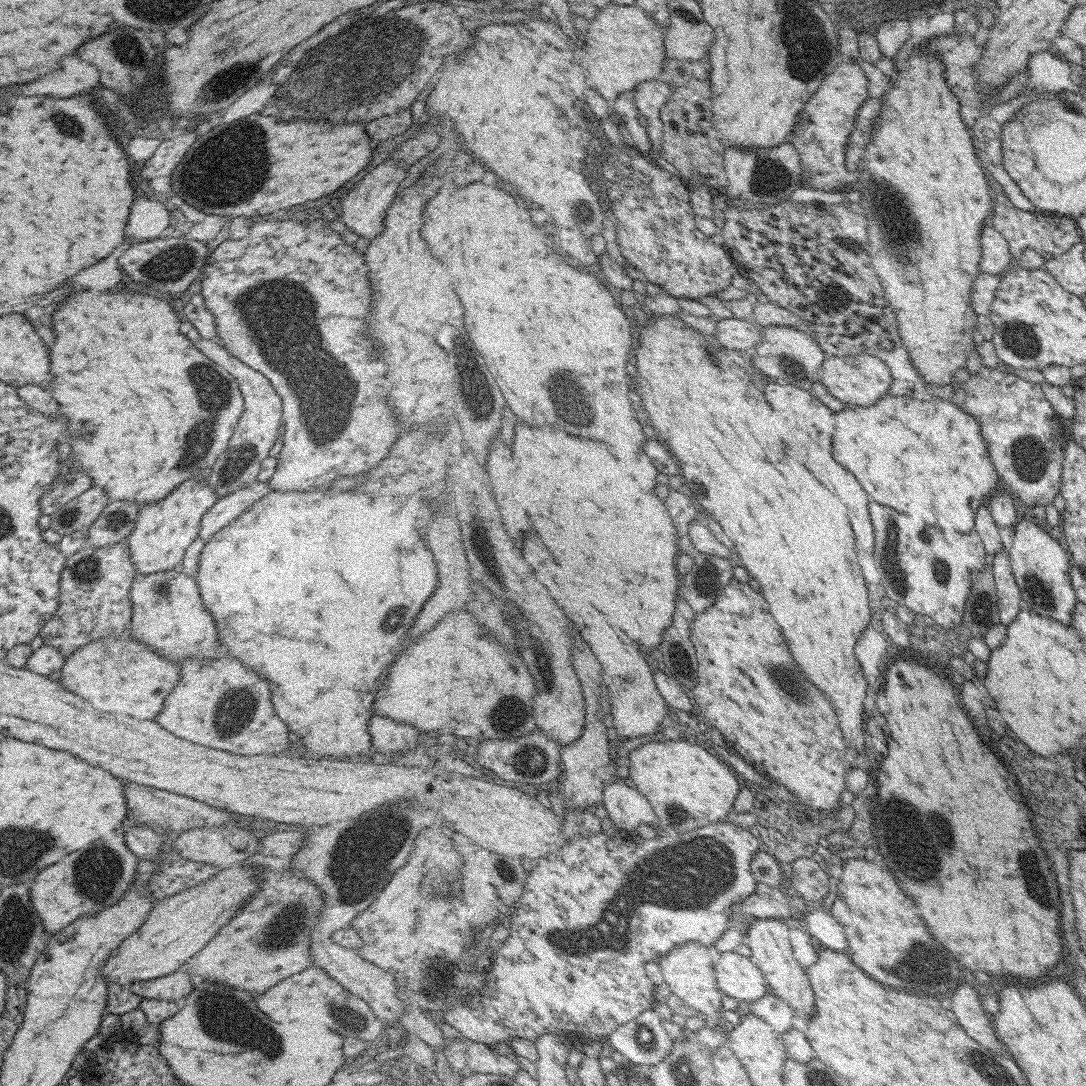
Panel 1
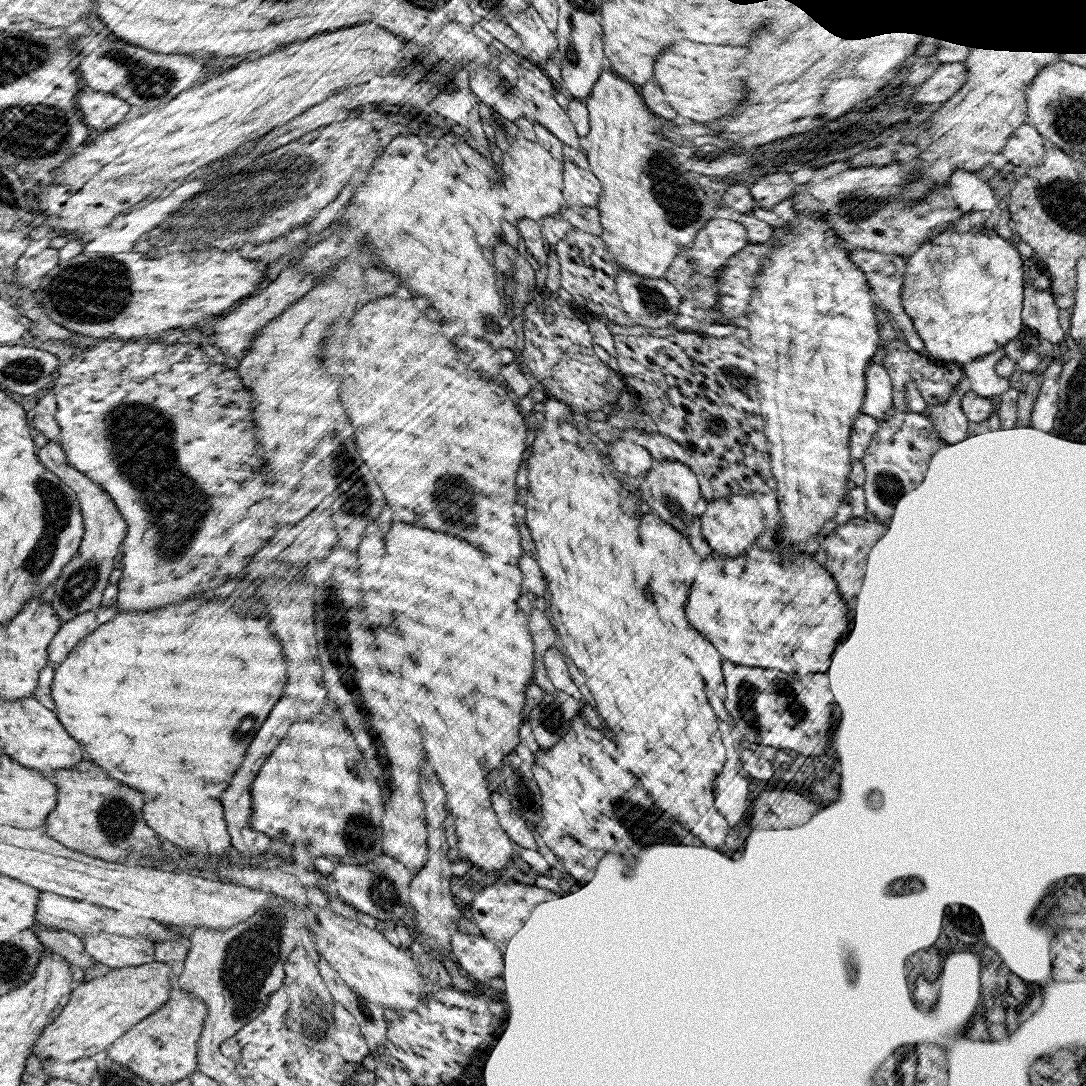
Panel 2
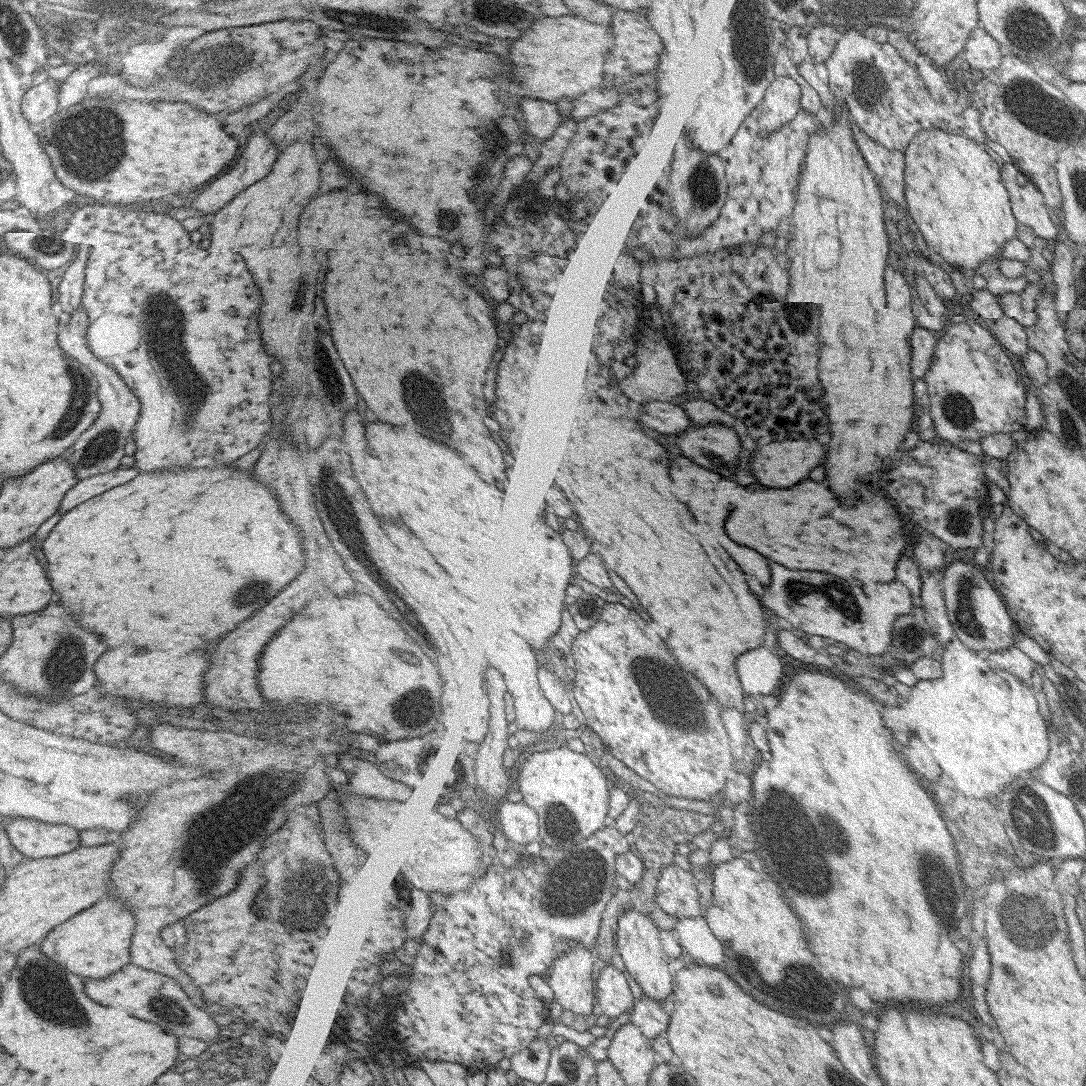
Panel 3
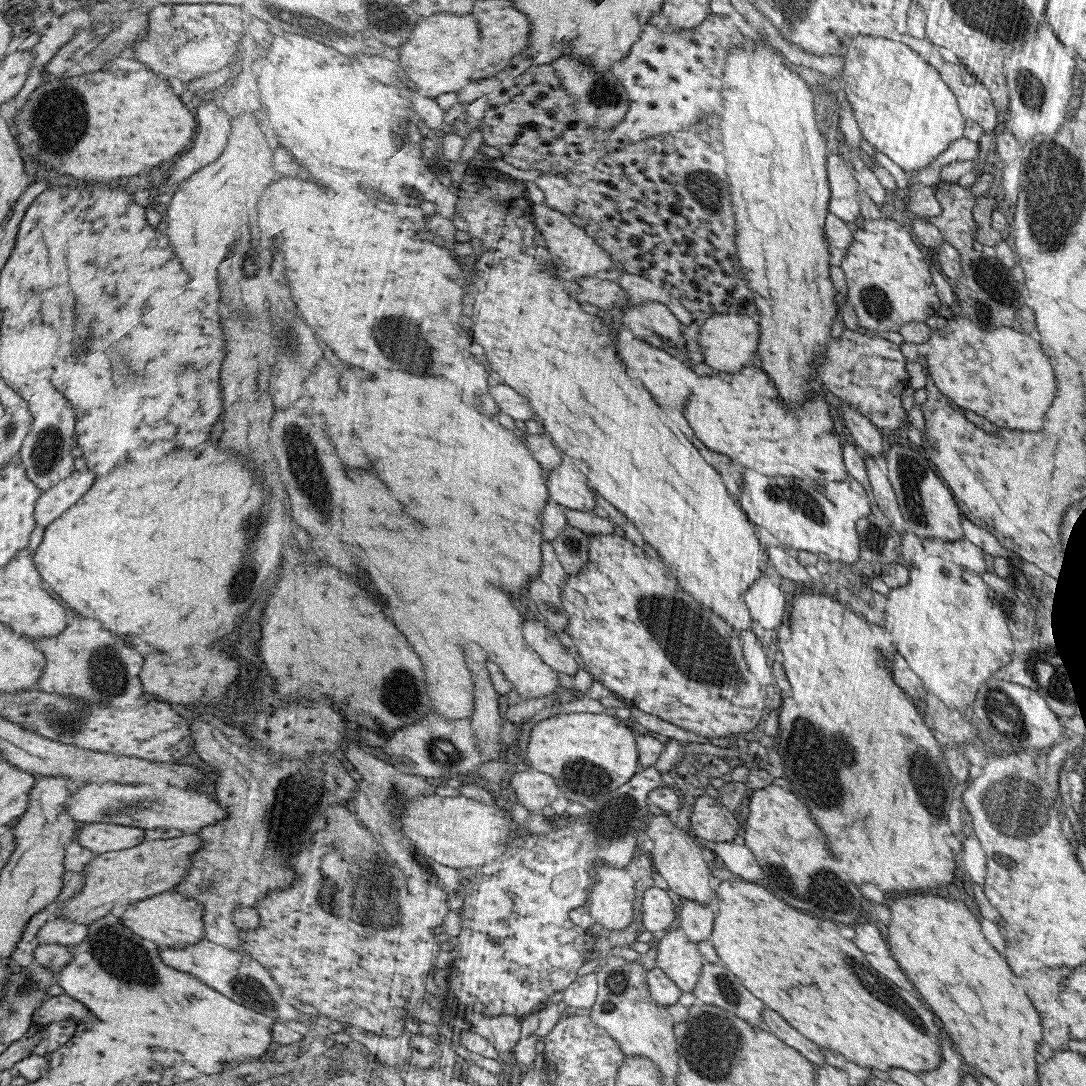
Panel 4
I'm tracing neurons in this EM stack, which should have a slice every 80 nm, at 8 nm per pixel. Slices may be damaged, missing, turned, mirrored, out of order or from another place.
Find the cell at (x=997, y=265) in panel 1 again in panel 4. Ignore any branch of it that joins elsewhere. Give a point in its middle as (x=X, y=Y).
(x=846, y=199)

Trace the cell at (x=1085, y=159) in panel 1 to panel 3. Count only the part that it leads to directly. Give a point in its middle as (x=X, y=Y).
(x=952, y=189)

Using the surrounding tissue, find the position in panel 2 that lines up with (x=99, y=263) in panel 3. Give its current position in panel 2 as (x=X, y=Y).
(x=72, y=386)

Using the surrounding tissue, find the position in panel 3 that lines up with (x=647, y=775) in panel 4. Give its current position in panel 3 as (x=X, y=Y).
(x=616, y=832)

